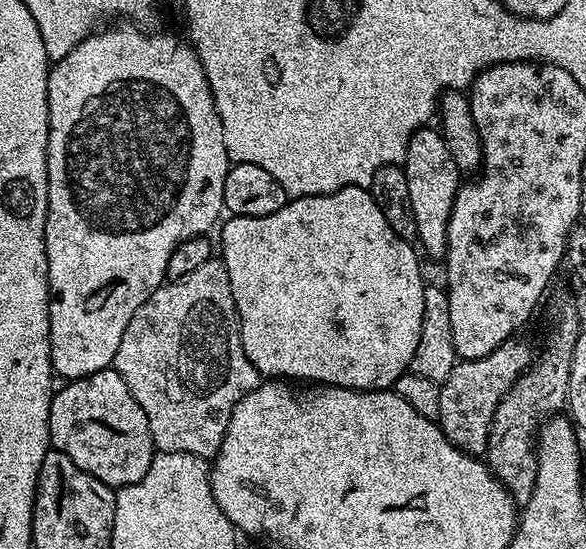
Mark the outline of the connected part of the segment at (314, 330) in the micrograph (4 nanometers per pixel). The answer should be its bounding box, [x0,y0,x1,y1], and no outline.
[219,186,427,390]

